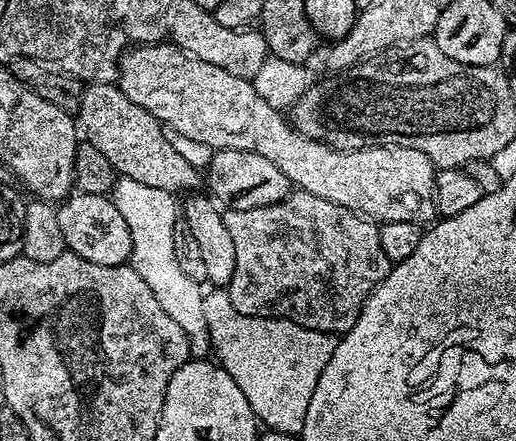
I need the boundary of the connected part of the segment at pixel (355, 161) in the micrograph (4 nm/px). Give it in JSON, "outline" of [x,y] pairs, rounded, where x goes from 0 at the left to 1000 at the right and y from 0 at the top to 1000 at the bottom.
{"outline":[[[318,91],[264,102],[258,102],[233,136],[229,152],[233,206],[252,218],[260,236],[283,245],[283,254],[291,254],[302,265],[302,274],[324,288],[328,297],[343,295],[357,311],[391,331],[405,331],[405,342],[411,345],[475,340],[492,345],[500,354],[516,354],[516,363],[547,381],[547,390],[568,424],[593,438],[607,438],[609,444],[628,454],[645,456],[647,463],[703,488],[731,508],[760,501],[829,508],[847,492],[847,379],[839,376],[826,345],[810,345],[798,331],[727,327],[698,336],[705,340],[682,340],[690,336],[653,336],[649,329],[609,317],[601,308],[585,308],[585,299],[572,295],[564,274],[541,247],[525,243],[502,215],[483,179],[453,172],[438,163],[438,154],[422,154],[399,136],[384,136],[376,125],[351,113],[347,104]]]}

